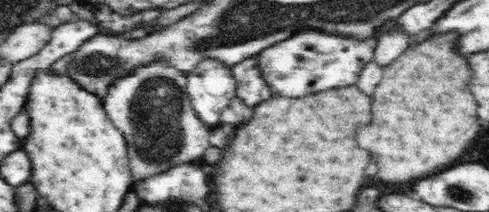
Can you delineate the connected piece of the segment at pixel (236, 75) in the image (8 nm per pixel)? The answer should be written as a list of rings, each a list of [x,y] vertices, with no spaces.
[[[255,56],[234,65],[232,76],[236,81],[237,97],[241,97],[249,109],[255,109],[259,103],[271,97],[271,93],[267,93],[267,87],[263,89],[263,83],[266,85],[266,81],[260,77],[258,68],[255,68]]]

